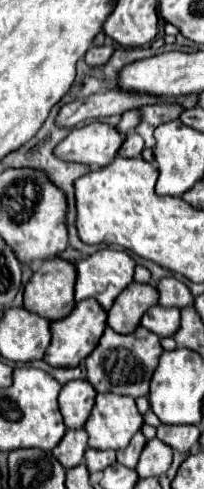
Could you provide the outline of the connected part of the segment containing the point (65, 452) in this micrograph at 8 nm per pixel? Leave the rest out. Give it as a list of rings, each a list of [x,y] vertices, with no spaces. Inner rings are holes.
[[[83,428],[67,430],[61,442],[53,448],[53,456],[63,464],[63,468],[73,468],[83,462],[87,450],[87,434]]]

